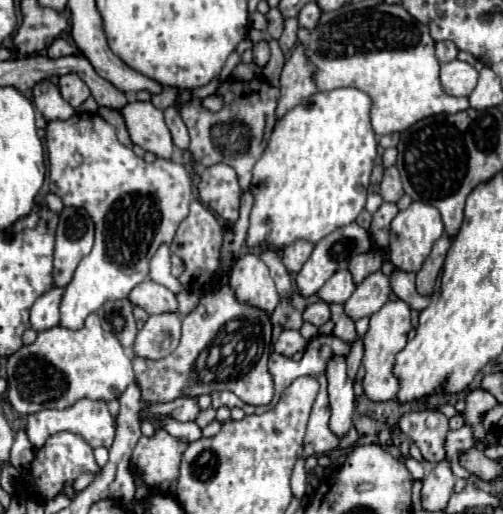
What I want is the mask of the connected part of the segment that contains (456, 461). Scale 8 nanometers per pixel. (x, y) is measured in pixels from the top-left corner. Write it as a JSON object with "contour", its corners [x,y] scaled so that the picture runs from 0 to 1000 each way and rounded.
{"contour":[[[922,827],[918,835],[891,839],[891,846],[883,854],[883,874],[887,874],[887,885],[899,897],[899,920],[907,928],[918,928],[918,932],[934,928],[934,920],[922,909],[915,909],[915,885],[934,877],[938,870],[942,870],[942,842],[938,842],[934,831]]]}

